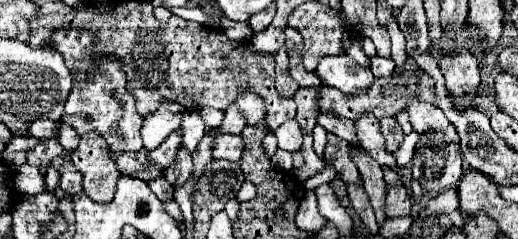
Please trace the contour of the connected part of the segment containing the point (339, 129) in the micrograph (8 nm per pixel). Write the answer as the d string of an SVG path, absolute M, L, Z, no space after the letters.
M325 113L325 115L319 115L317 117L317 123L321 127L325 127L327 131L347 139L349 143L351 141L357 141L357 135L355 135L355 121L347 121L347 119L339 119L339 117L331 117L331 113Z

